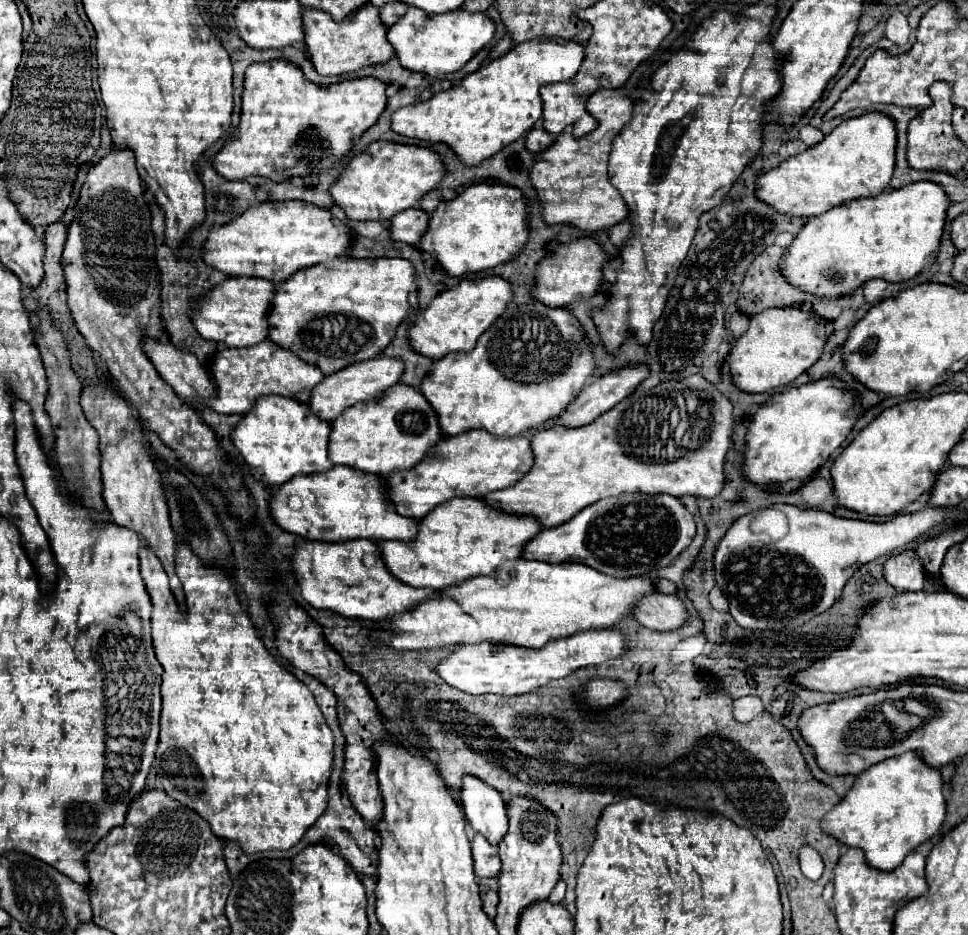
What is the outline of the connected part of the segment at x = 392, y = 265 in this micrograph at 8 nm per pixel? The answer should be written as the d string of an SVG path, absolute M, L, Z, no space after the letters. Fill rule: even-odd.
M406 258L376 260L334 260L300 270L290 280L278 284L276 298L268 312L268 338L298 354L304 362L318 366L326 376L350 364L380 356L396 336L398 326L418 312L416 268Z

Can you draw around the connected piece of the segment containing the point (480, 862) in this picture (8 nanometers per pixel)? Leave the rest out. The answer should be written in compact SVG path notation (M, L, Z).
M476 834L472 840L472 858L474 858L474 872L478 878L490 878L500 872L498 848L480 834Z

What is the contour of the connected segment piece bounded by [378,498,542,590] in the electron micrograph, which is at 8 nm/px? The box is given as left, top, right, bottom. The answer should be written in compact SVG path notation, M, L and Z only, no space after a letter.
M458 498L436 506L420 522L418 536L410 542L378 542L386 568L404 584L414 588L444 590L474 576L488 576L506 560L520 560L524 546L542 530L530 516L508 516L486 508L482 498Z

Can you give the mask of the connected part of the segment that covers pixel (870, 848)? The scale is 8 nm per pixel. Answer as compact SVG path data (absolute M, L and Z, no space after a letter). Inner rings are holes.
M906 752L862 772L838 808L830 810L822 820L822 828L842 844L862 848L870 866L890 872L940 830L946 816L942 788L944 780L940 770L930 768L918 752Z

